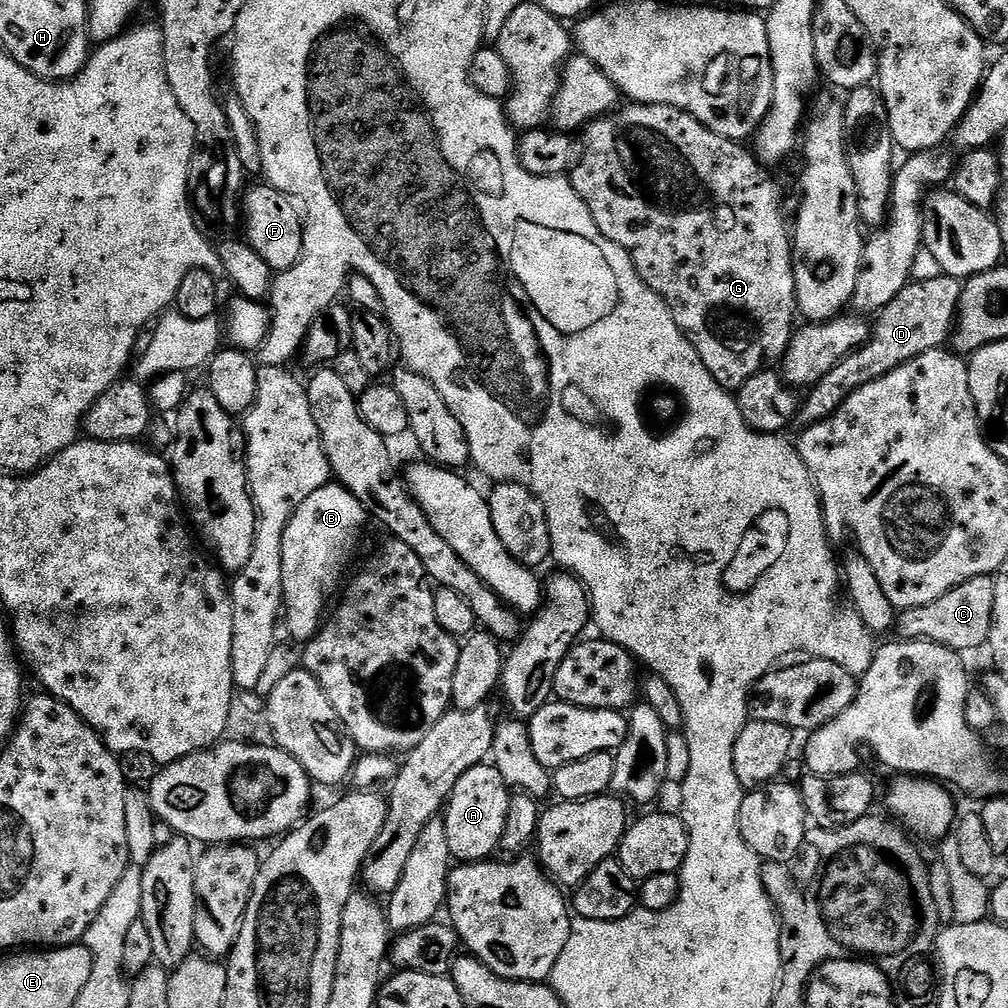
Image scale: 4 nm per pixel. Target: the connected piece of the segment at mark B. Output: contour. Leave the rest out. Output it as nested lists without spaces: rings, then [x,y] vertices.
[[[335,482],[322,486],[322,490],[314,490],[314,494],[294,510],[286,534],[282,534],[282,616],[286,624],[288,620],[288,632],[294,639],[307,642],[316,637],[329,607],[328,599],[336,587],[341,587],[340,579],[360,544],[364,523],[369,520],[362,502]]]

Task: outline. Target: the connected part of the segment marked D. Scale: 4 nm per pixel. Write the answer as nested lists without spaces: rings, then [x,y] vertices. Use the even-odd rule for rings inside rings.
[[[943,274],[938,278],[912,280],[898,293],[898,298],[890,302],[890,306],[875,313],[867,342],[861,348],[855,348],[850,354],[846,354],[846,358],[842,358],[842,362],[838,362],[838,366],[834,366],[834,370],[826,374],[826,378],[807,389],[795,423],[800,424],[801,429],[806,429],[830,418],[840,409],[842,402],[846,402],[846,398],[850,398],[854,390],[866,386],[866,382],[882,378],[890,374],[890,370],[898,370],[898,366],[930,350],[945,347],[951,341],[956,327],[956,311],[963,289],[961,281]]]

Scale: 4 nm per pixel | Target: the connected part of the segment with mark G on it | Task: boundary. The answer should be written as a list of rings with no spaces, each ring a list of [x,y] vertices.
[[[635,102],[627,106],[629,108],[621,107],[615,114],[601,116],[599,120],[583,129],[582,151],[579,153],[576,167],[570,172],[572,189],[592,211],[598,230],[602,230],[602,234],[606,234],[610,242],[618,242],[618,246],[628,251],[642,282],[646,282],[646,286],[650,286],[650,290],[654,290],[654,294],[658,294],[666,302],[674,322],[678,322],[682,334],[688,338],[694,350],[698,350],[714,382],[718,382],[726,390],[739,390],[750,378],[775,365],[772,364],[775,360],[776,363],[783,361],[788,343],[792,341],[794,325],[797,323],[795,320],[798,320],[793,237],[790,235],[789,217],[788,220],[784,217],[784,196],[768,174],[769,169],[749,149],[748,153],[743,143],[714,134],[714,130],[698,122],[690,113],[678,110],[674,106]]]

